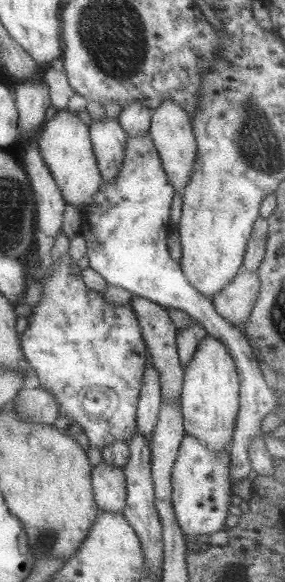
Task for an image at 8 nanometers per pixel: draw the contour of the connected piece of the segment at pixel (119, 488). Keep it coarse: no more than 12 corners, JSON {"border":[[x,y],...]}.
{"border":[[104,461],[94,468],[99,510],[117,514],[126,503],[123,468]]}

